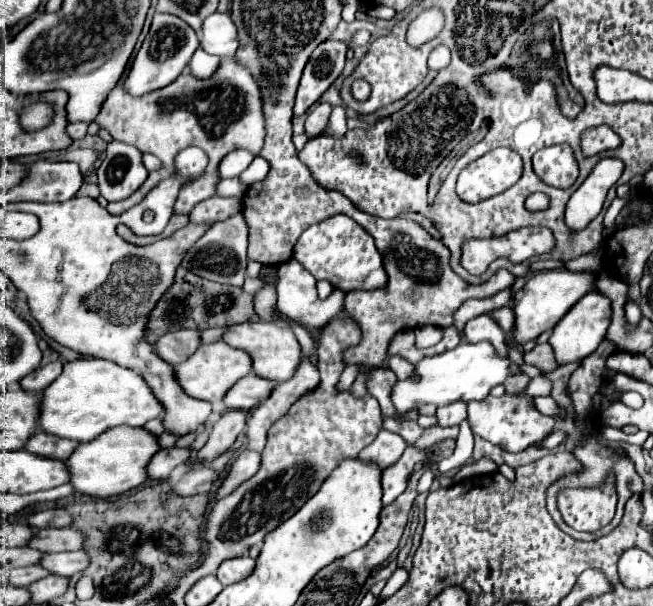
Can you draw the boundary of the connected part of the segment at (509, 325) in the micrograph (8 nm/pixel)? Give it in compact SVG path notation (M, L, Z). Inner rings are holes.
M509 306L497 308L491 314L493 314L493 320L497 320L497 324L501 324L501 330L505 330L507 334L513 332L513 310Z

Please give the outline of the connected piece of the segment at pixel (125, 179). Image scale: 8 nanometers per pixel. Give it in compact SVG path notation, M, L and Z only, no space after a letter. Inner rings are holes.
M111 140L99 170L99 192L107 202L129 198L147 178L141 152L129 144Z

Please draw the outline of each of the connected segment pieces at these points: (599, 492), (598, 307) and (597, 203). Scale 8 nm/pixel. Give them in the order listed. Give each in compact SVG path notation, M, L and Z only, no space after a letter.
M609 474L597 488L565 488L557 494L557 508L563 520L585 532L595 532L613 520L617 504L615 480Z
M589 292L585 294L553 328L549 344L555 352L555 360L559 366L571 364L571 362L581 362L585 356L589 356L591 352L597 350L597 346L601 344L601 340L605 338L607 326L609 326L609 318L611 318L611 302L607 296L599 294L599 292Z
M605 158L593 168L587 180L573 192L571 200L567 202L565 222L569 228L581 230L601 212L605 196L609 188L619 180L621 172L623 164L617 158Z

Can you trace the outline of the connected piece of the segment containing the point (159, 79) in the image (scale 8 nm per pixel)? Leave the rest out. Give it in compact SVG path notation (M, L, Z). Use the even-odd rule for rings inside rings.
M155 14L151 30L149 30L141 50L137 52L131 72L125 80L125 90L133 96L141 96L141 94L165 88L183 72L183 68L191 60L193 52L197 50L197 44L199 44L197 34L181 18L177 18L173 14Z

